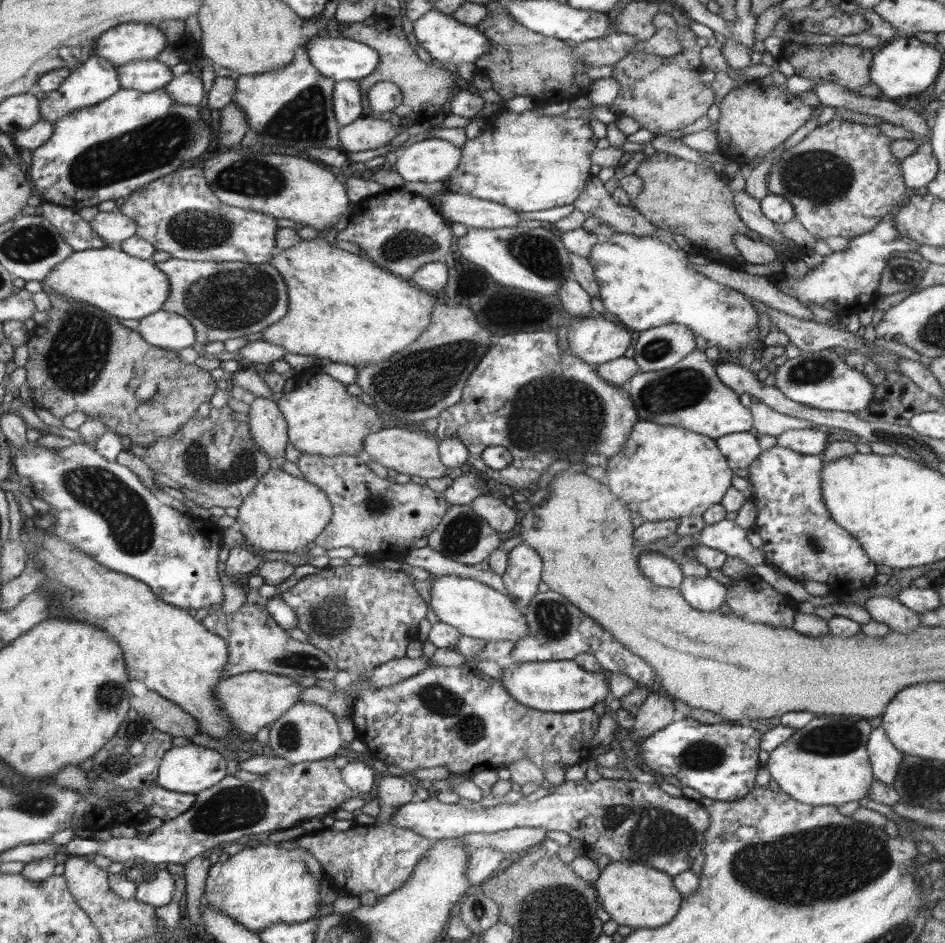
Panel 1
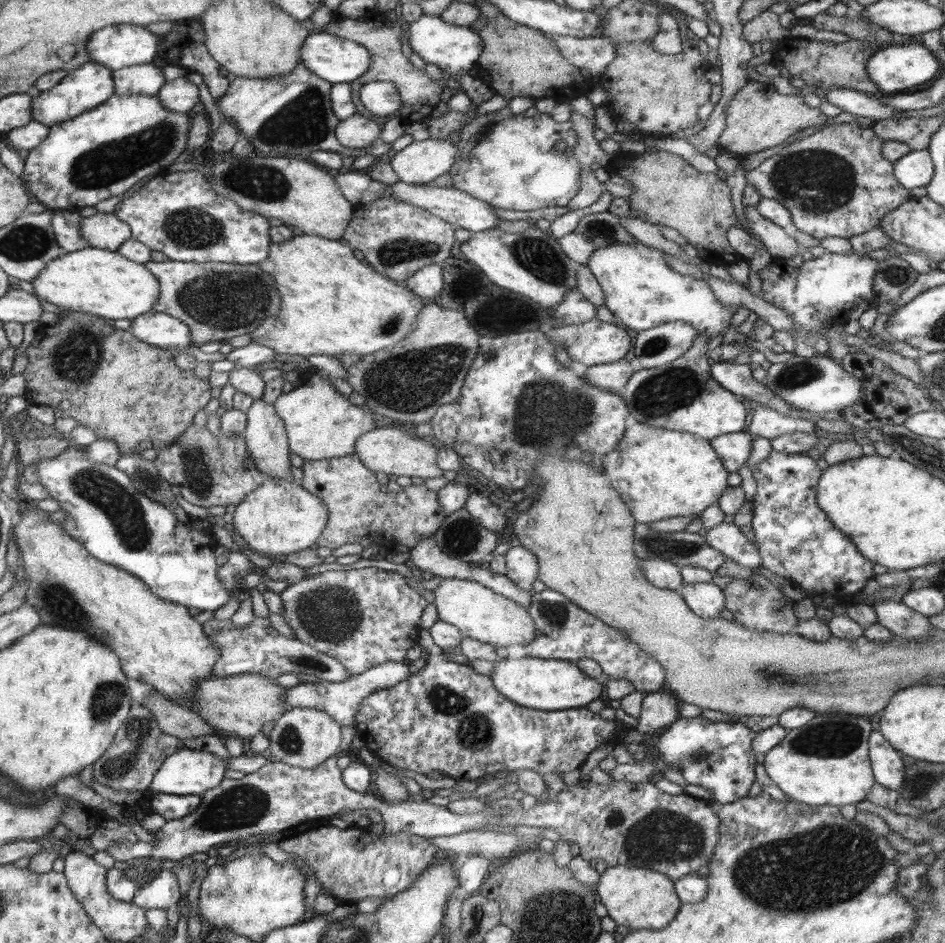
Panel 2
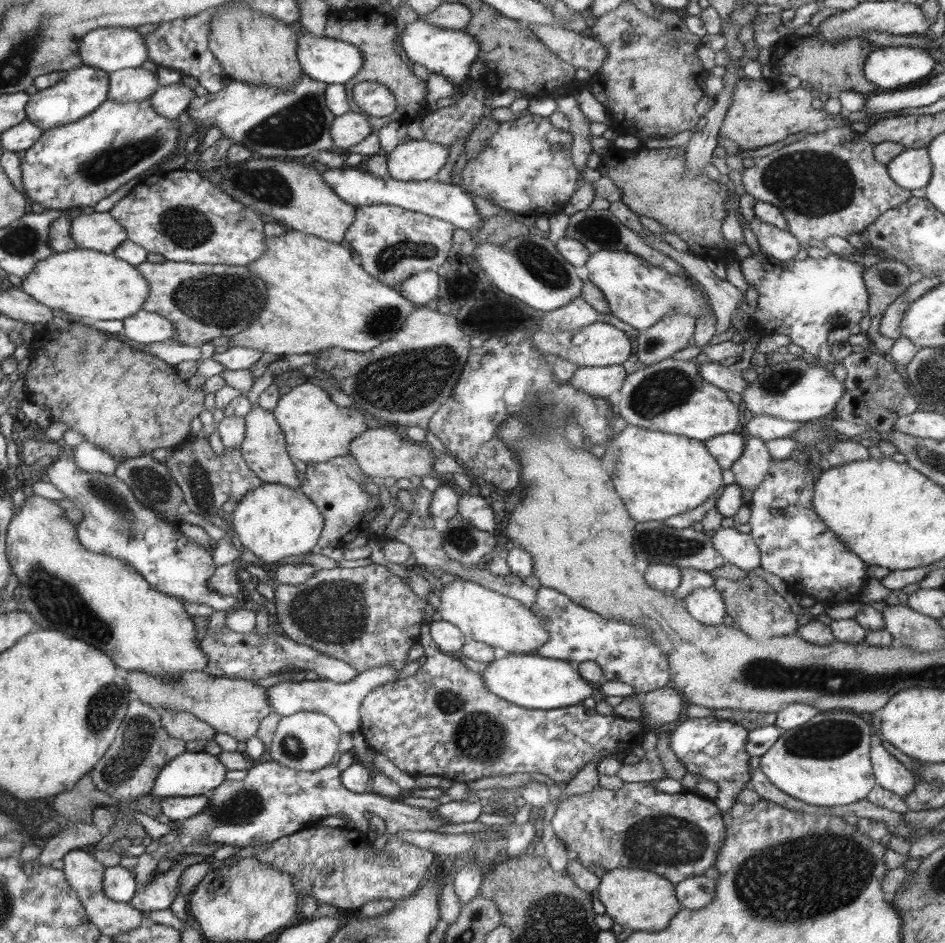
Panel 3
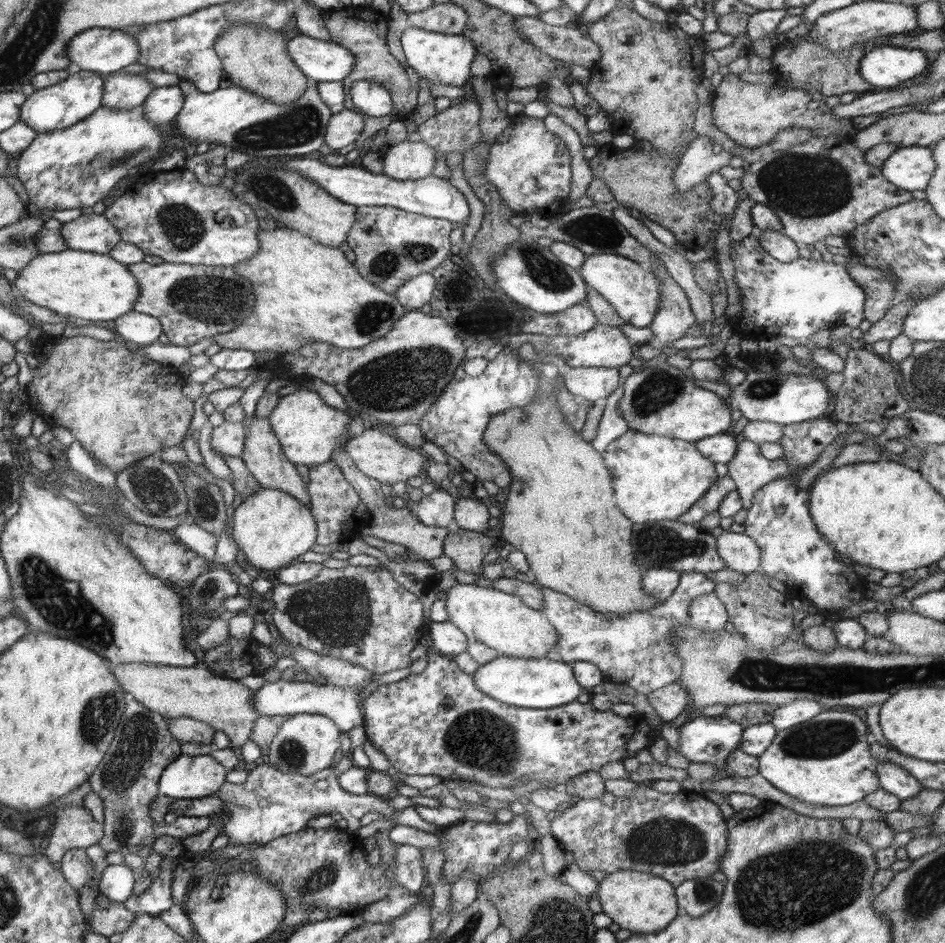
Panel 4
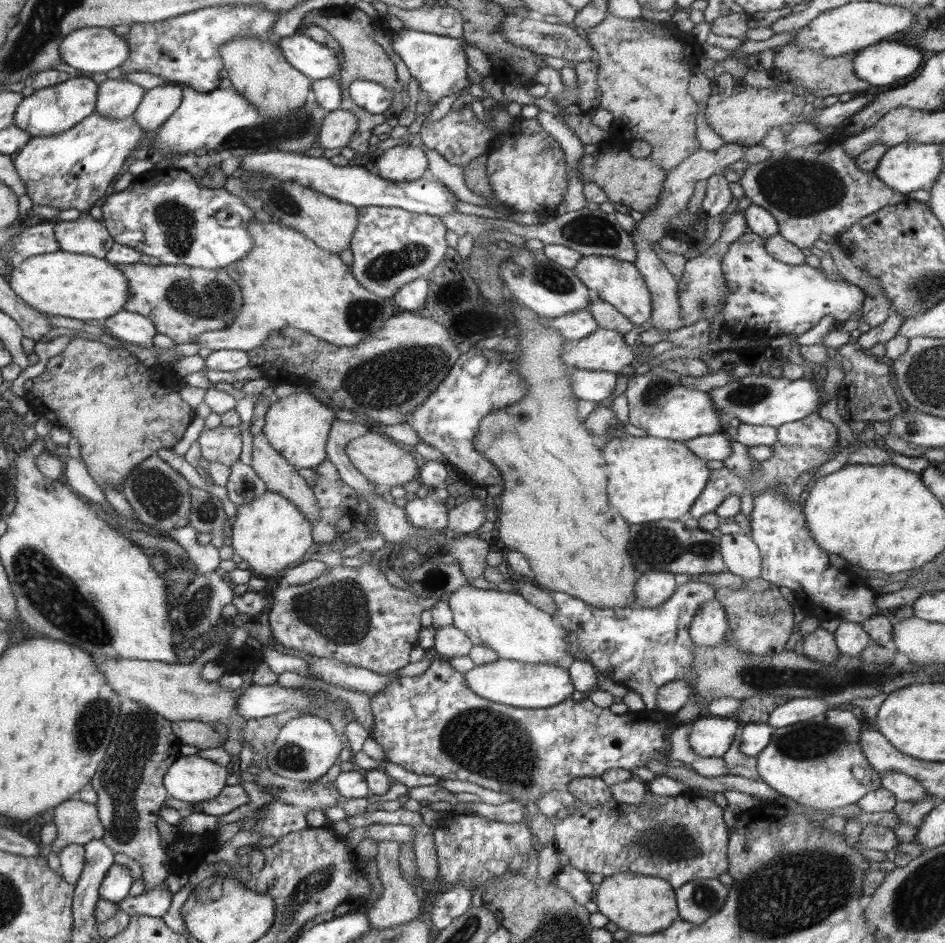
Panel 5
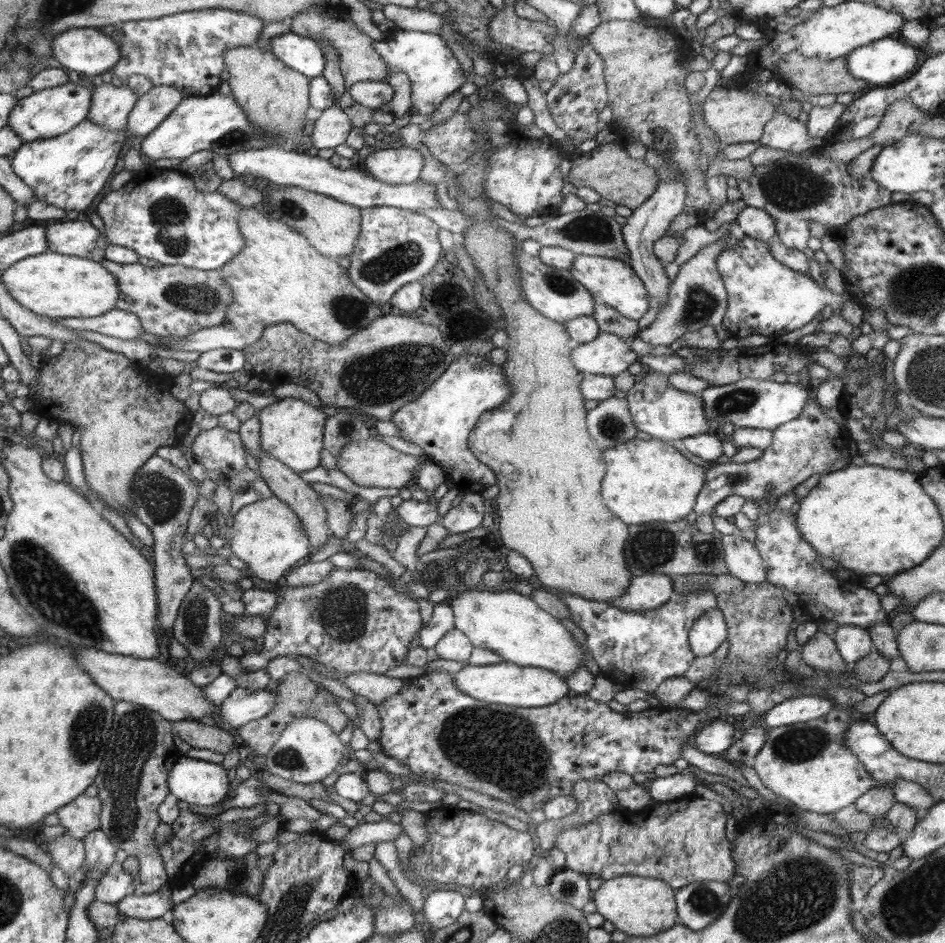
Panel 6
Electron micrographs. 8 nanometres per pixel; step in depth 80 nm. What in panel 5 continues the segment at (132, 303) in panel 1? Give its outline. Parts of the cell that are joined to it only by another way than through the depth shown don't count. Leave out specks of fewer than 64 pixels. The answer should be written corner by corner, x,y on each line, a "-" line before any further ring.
65,251
40,254
20,261
7,276
12,291
28,306
43,314
79,321
103,321
113,317
125,308
131,297
130,282
121,268
93,255

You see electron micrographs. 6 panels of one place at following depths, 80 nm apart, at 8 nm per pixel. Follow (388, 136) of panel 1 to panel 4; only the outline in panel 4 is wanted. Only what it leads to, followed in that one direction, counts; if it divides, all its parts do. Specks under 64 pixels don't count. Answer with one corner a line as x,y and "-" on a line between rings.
344,109
329,118
328,128
325,134
325,143
330,148
338,149
348,146
355,141
364,128
361,113

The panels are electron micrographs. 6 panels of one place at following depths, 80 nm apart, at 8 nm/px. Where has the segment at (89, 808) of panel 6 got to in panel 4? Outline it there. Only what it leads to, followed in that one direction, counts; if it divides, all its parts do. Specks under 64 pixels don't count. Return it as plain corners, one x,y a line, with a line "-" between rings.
84,806
58,807
56,821
51,826
50,841
46,855
54,862
59,862
72,848
86,849
100,843
103,838
103,826

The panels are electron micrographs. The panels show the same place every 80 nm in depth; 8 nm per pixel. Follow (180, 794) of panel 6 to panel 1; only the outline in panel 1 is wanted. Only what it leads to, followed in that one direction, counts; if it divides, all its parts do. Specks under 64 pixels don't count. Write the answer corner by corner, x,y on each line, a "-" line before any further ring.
190,744
174,746
161,761
160,773
155,781
158,786
165,787
182,794
198,794
211,786
217,785
226,776
226,760
218,751
204,746

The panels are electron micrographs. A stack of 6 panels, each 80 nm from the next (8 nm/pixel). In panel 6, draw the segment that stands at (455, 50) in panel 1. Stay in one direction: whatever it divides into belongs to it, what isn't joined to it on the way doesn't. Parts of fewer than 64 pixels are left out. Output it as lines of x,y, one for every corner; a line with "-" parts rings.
399,29
395,33
384,35
382,40
373,40
373,46
389,66
389,74
404,72
408,75
411,82
412,114
432,114
449,94
458,91
468,82
460,63
439,34

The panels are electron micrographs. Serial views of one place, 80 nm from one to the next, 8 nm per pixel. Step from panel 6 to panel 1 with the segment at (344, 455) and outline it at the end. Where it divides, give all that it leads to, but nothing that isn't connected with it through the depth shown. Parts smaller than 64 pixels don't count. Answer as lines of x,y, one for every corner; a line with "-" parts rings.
399,427
385,428
377,433
369,434
365,438
363,455
370,460
382,464
390,470
408,476
421,476
422,478
442,478
446,476
447,466
438,458
438,442
428,438
428,432
410,432

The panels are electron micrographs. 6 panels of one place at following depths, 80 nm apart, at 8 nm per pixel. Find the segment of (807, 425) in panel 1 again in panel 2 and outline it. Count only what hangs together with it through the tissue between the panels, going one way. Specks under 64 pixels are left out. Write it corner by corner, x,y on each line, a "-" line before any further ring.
754,405
754,412
748,424
752,436
774,439
790,432
815,433
815,423
802,417
786,416
764,405

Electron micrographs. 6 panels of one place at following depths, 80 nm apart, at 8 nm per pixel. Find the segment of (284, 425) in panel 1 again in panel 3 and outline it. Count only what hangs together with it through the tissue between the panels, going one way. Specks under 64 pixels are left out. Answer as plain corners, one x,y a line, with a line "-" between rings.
254,404
245,416
245,440
241,442
239,450
244,455
250,470
259,475
263,484
282,484
292,490
301,491
301,481
296,475
294,460
288,453
285,433
272,410

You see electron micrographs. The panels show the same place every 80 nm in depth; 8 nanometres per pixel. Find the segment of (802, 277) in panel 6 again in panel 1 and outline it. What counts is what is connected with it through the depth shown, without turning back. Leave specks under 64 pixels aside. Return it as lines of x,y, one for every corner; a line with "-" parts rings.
907,188
907,192
903,196
903,199
884,217
880,220
880,223
874,227
871,232
867,234
859,235
857,238
849,240
848,249
842,252
834,252
830,256
824,257
824,260
816,266
816,268
809,269
804,278
792,278
791,275
786,273
782,267
775,267
775,273
769,276
772,285
776,285
776,289
780,288
780,292
796,299
798,303
807,306
808,303
818,304
822,308
827,308
832,312
837,313
837,317
846,319
852,314
857,314
859,311
874,305
875,296
878,295
878,286
882,278
881,274
892,258
895,256
895,252
916,252
920,248
920,245
912,239
904,238
896,231
894,227
894,218
898,216
898,209
909,201
909,198
914,196
912,190
917,188

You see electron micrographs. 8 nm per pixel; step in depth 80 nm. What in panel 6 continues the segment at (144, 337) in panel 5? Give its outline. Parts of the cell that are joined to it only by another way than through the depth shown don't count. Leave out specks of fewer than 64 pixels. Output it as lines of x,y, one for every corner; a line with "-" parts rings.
116,307
94,318
58,318
58,321
73,331
92,330
122,340
138,338
138,334
143,332
141,319
137,314

